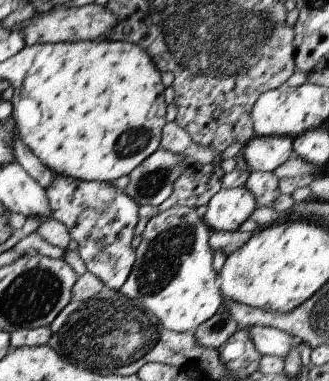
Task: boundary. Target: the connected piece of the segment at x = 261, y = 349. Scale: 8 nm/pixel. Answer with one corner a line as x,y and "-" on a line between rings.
253,326
246,331
261,356
277,356
285,359
292,349
295,349
295,345
296,347
301,345
299,339
275,328

